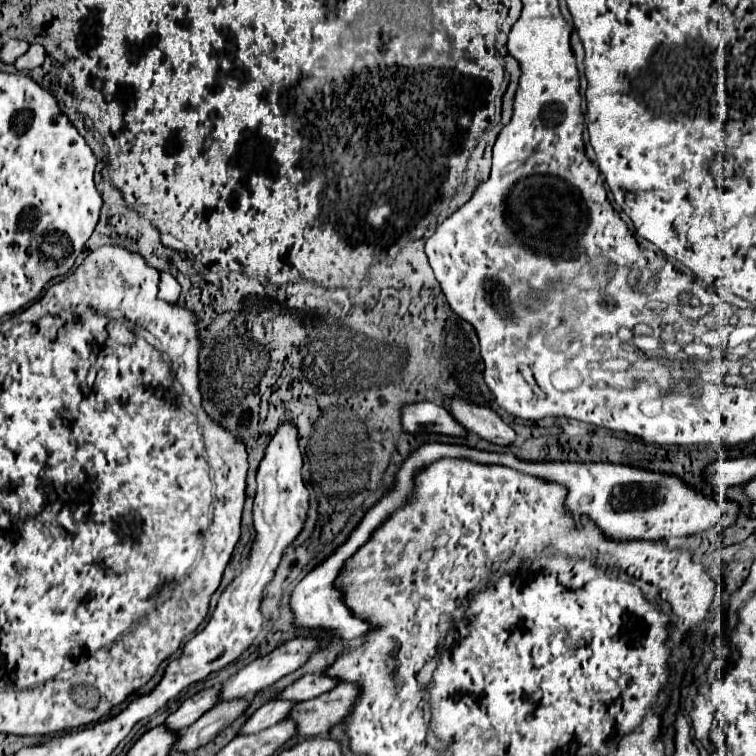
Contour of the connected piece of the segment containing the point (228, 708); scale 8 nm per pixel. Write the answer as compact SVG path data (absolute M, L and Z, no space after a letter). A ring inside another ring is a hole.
M244 698L216 704L214 708L204 712L194 724L190 724L190 728L180 732L170 752L194 752L196 748L212 742L228 724L232 724L244 712L248 704L250 702Z

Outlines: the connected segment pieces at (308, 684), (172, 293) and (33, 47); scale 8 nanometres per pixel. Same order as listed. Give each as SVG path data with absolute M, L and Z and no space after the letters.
M306 674L288 688L284 688L276 698L278 700L292 700L292 702L302 702L302 700L312 700L330 688L334 688L338 682L330 680L328 676L322 674Z
M162 272L160 274L160 298L164 302L170 302L170 304L176 304L178 302L178 296L180 296L180 284L176 282L176 278L172 278L170 274Z
M30 44L28 52L26 52L24 56L20 56L20 58L14 62L14 66L16 66L18 70L34 70L34 68L38 68L38 66L44 62L44 58L46 58L44 48L42 48L40 44Z

